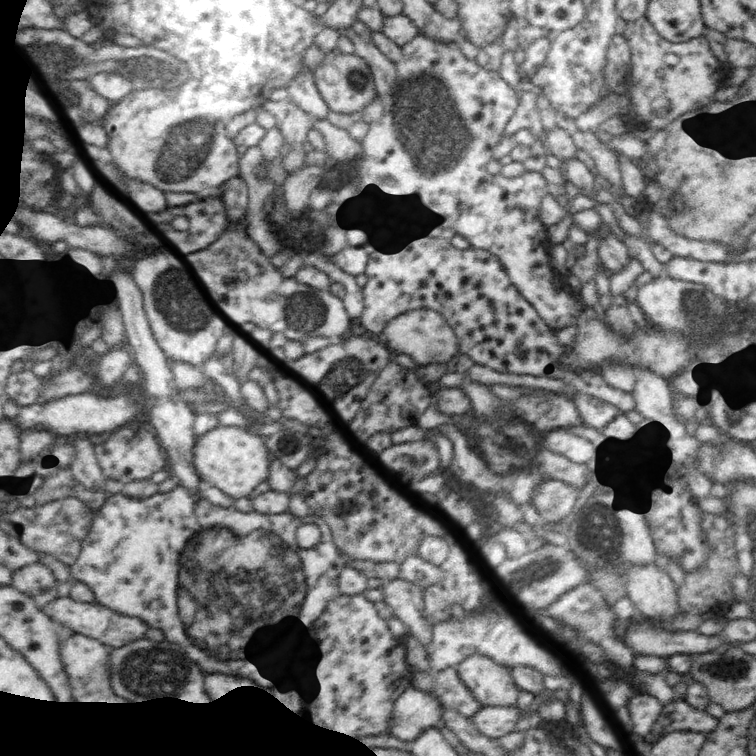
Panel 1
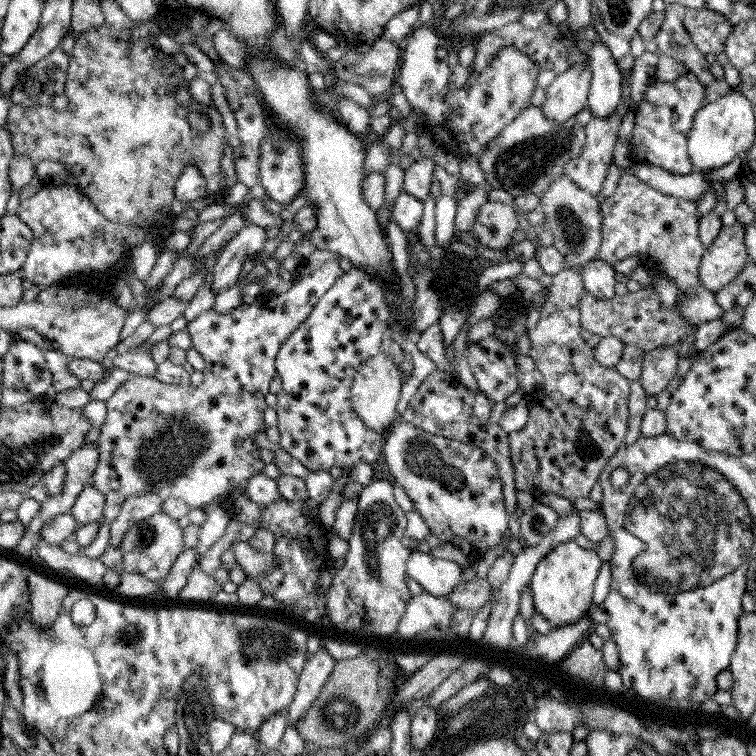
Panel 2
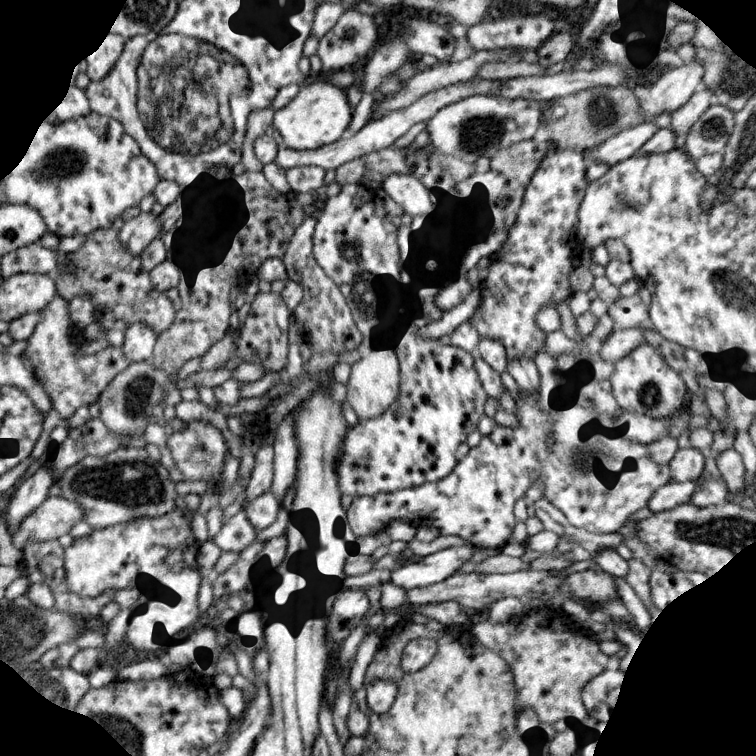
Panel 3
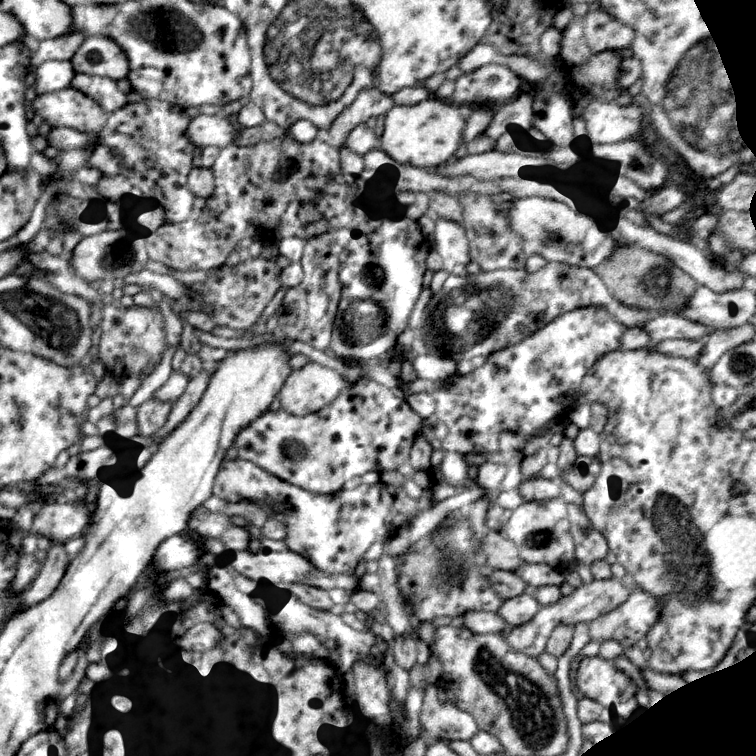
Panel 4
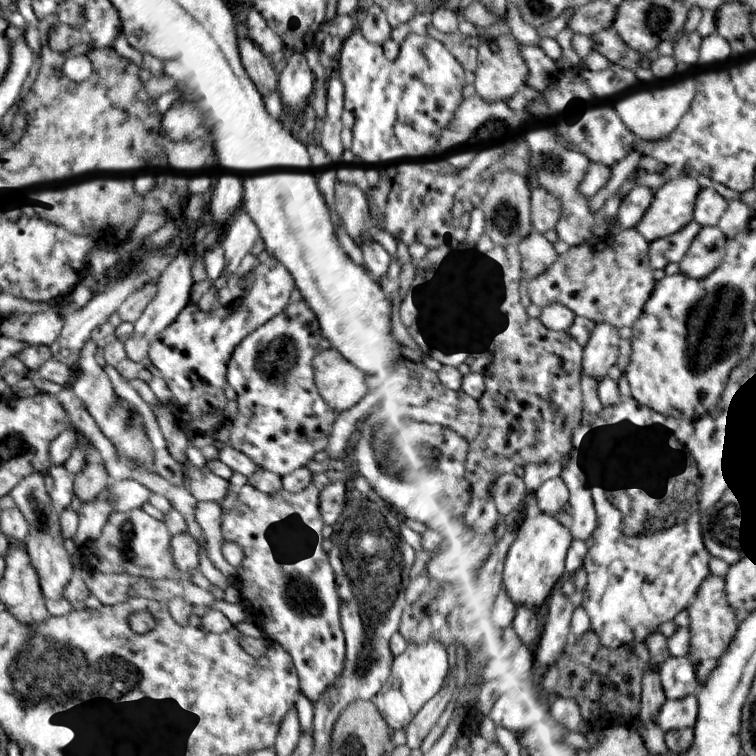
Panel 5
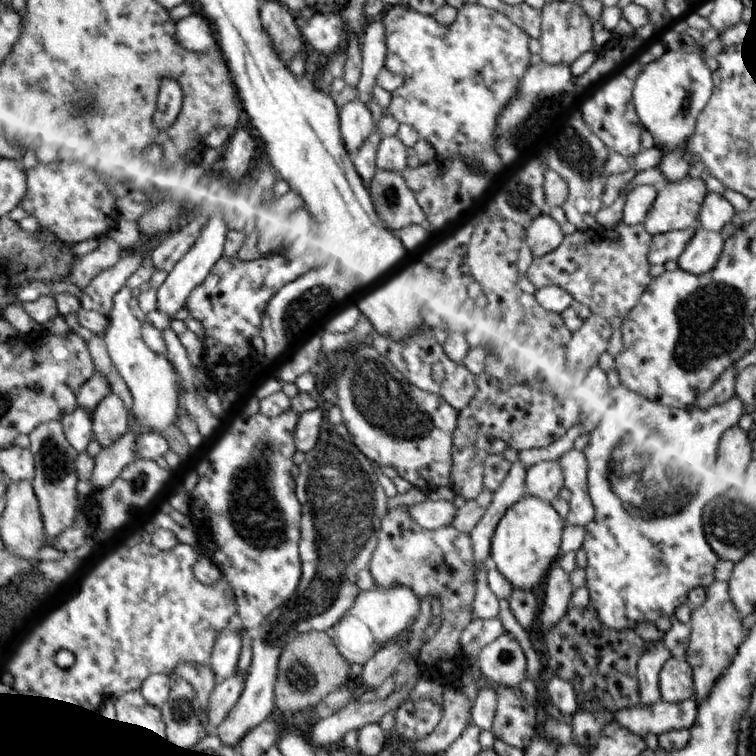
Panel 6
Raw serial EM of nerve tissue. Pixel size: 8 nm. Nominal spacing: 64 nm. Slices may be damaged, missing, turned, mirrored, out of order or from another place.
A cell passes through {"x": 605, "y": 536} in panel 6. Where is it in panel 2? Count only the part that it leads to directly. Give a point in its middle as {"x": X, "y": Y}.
{"x": 673, "y": 640}

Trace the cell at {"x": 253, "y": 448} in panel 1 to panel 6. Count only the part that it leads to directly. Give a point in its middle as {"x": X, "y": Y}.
{"x": 530, "y": 537}

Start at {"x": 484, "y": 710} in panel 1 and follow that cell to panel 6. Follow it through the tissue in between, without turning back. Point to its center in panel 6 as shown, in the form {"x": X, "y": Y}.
{"x": 717, "y": 212}

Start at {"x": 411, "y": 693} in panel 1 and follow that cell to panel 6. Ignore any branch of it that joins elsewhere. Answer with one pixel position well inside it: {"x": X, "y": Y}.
{"x": 703, "y": 251}

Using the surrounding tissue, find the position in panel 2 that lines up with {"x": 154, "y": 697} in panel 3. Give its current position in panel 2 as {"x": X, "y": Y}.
{"x": 384, "y": 2}

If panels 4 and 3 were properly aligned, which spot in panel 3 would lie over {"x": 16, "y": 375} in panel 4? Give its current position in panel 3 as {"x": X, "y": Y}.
{"x": 118, "y": 542}

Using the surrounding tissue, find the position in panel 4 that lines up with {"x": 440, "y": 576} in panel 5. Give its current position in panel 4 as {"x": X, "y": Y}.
{"x": 462, "y": 238}

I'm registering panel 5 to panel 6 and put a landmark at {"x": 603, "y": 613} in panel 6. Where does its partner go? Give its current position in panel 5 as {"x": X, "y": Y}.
{"x": 605, "y": 626}

